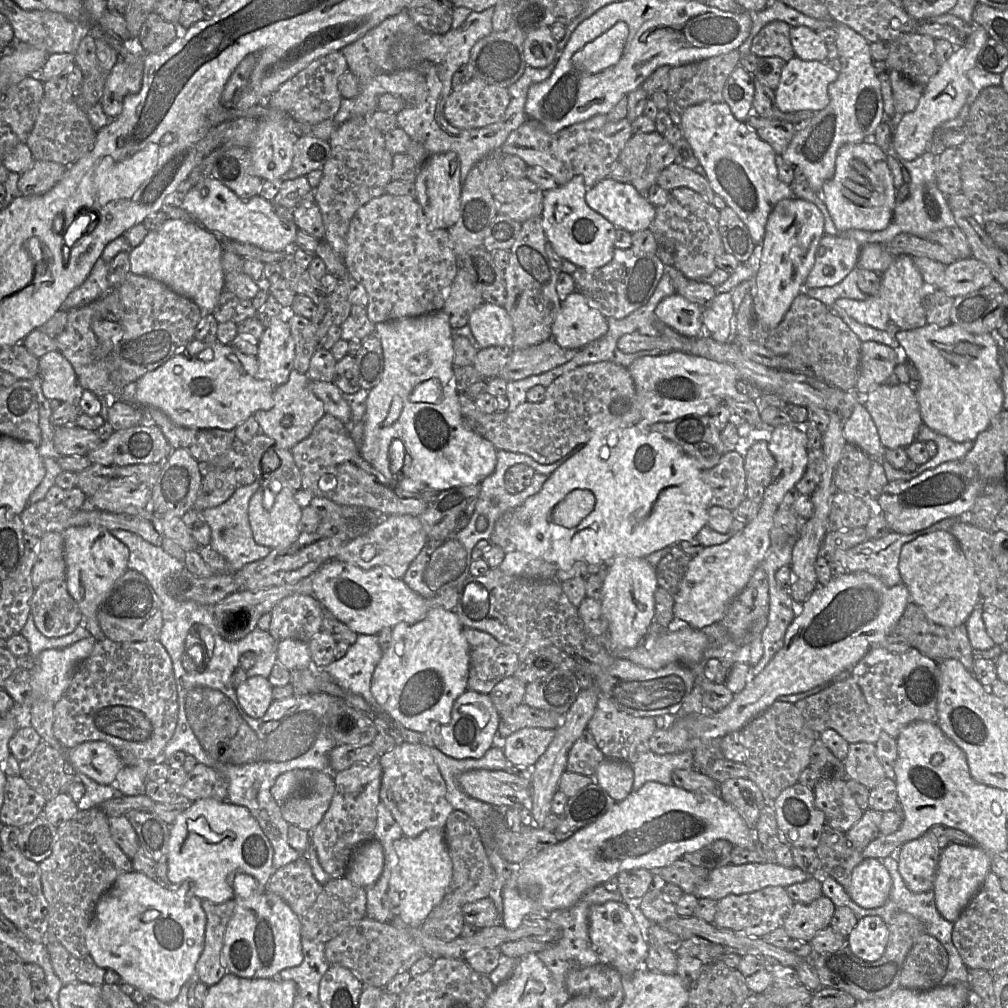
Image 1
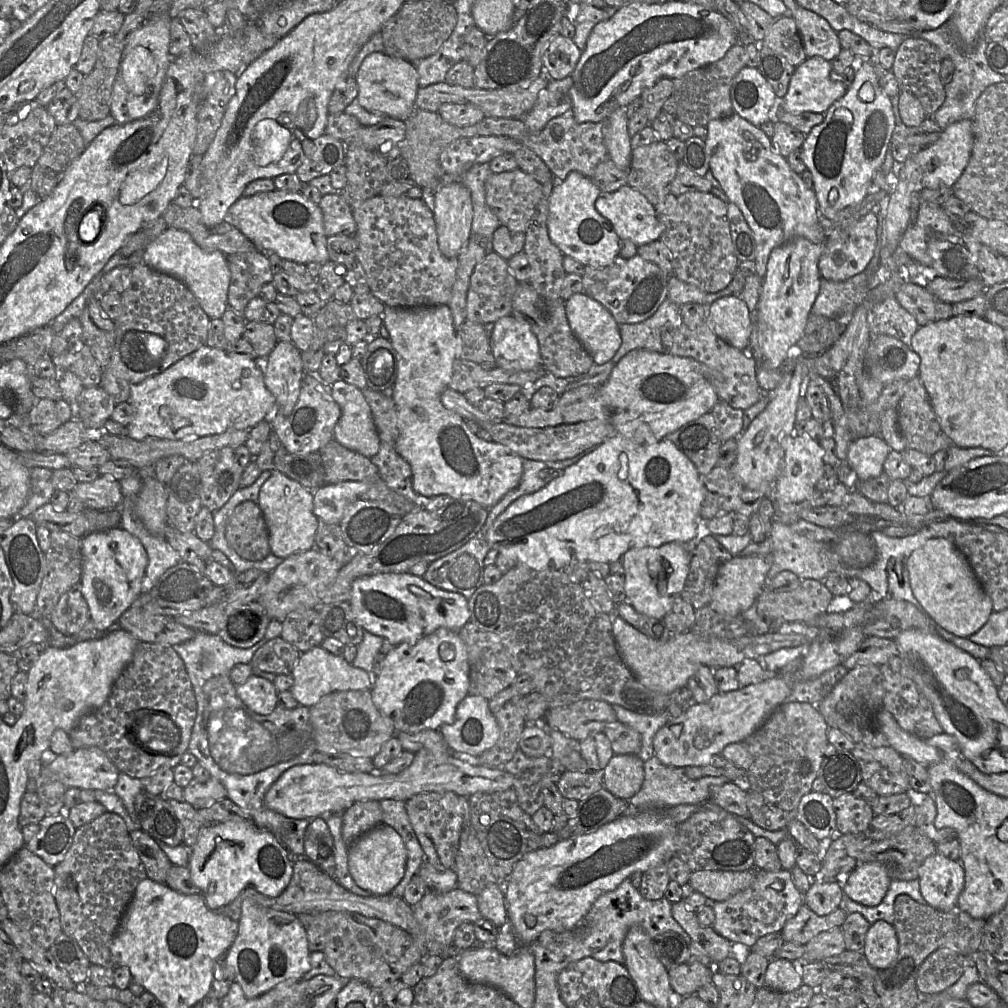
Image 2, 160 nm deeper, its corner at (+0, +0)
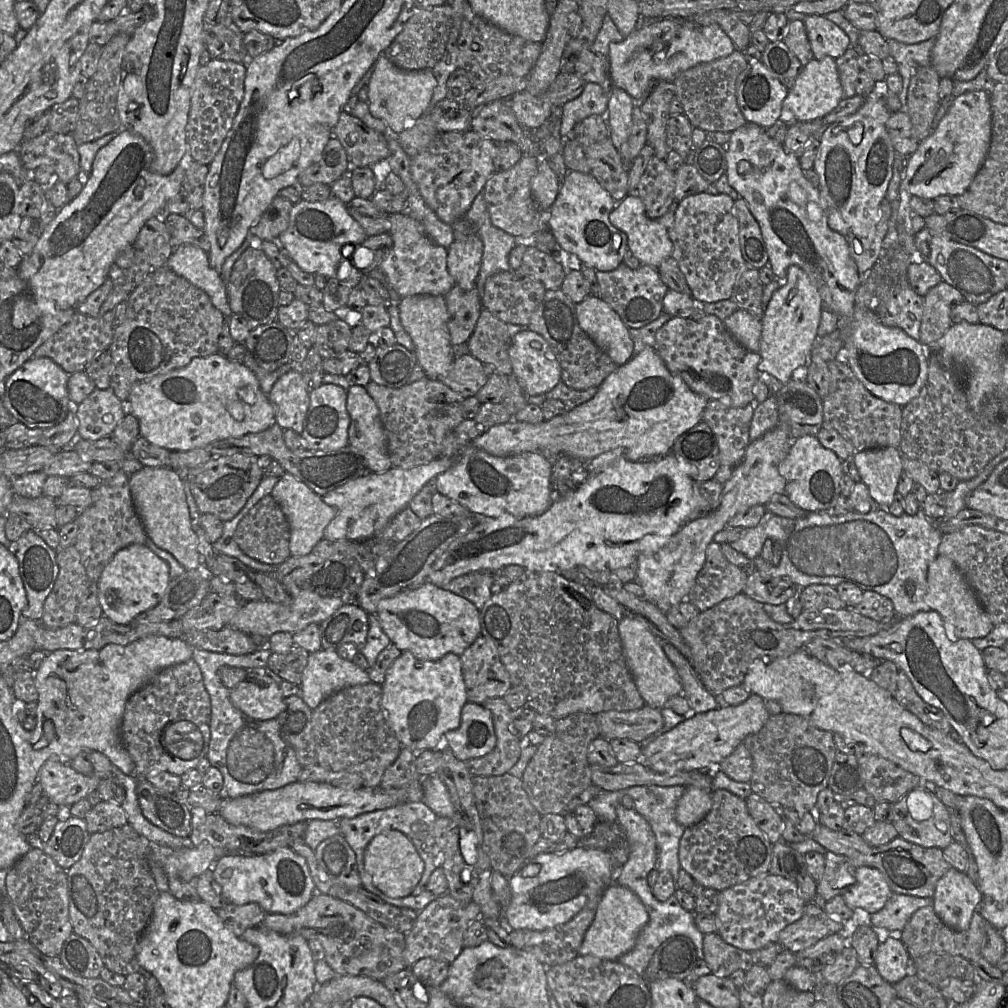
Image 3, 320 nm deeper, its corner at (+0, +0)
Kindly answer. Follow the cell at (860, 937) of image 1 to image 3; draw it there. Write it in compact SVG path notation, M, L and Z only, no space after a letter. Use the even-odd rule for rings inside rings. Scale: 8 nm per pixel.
M898 934L883 935L874 966L880 976L890 984L899 982L911 972L909 953Z

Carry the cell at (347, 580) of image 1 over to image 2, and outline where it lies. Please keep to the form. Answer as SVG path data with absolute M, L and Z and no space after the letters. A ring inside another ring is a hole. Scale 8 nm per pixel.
M380 573L358 578L352 584L349 604L358 624L364 630L389 640L395 646L402 642L415 645L421 638L439 628L459 632L470 619L468 600L462 594L435 587L411 573Z

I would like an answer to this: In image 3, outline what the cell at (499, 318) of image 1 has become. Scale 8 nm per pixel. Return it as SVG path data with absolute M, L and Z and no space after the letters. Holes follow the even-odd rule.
M528 328L512 337L509 357L512 374L527 396L544 394L561 381L561 368L552 349Z

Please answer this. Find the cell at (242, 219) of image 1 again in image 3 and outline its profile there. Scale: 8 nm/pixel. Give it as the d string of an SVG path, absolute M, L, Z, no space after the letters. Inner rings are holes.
M331 196L325 202L310 203L301 200L295 204L289 214L288 226L282 232L277 240L277 245L285 249L291 259L304 271L317 275L320 274L329 278L337 278L337 272L340 264L343 261L348 261L342 255L342 250L348 245L361 245L368 236L363 228L355 221L348 212L348 205L340 201L334 196Z

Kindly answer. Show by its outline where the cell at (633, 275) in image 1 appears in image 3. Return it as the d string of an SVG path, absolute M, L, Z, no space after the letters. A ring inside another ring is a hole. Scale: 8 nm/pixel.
M621 263L611 271L596 271L596 277L597 284L591 284L590 295L596 296L610 305L628 328L641 328L657 319L662 313L663 299L669 289L661 280L656 268L642 264L637 269L631 269L626 264Z

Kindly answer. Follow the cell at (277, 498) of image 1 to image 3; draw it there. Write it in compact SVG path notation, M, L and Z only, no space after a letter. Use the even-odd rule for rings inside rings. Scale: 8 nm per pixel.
M288 472L280 477L270 495L280 505L290 525L290 556L307 555L324 538L325 528L335 517L336 510L325 504L321 496Z

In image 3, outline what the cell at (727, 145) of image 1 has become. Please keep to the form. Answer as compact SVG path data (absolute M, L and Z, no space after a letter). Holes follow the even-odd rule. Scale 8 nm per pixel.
M746 123L730 134L726 145L728 182L740 197L746 200L751 213L759 223L769 255L768 264L775 279L785 280L791 265L802 268L817 287L824 309L838 316L838 328L845 333L842 358L854 375L875 397L904 407L919 395L927 380L928 349L902 329L884 325L872 308L857 308L855 298L862 282L862 275L850 255L846 238L829 227L826 203L821 199L819 189L805 177L798 156L787 152L782 144L766 134L765 129L755 124Z

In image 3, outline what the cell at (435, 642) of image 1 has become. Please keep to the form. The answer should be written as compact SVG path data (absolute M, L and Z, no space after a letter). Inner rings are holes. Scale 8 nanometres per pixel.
M402 651L387 669L381 687L381 707L387 724L403 747L418 753L427 749L441 750L445 732L458 728L461 723L461 710L467 702L467 696L461 660L454 653L448 653L438 660L421 660L409 651Z

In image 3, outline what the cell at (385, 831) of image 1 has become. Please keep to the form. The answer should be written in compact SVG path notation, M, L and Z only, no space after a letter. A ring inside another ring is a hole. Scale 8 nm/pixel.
M407 802L391 806L384 809L377 809L365 812L354 817L345 817L337 820L340 834L347 841L356 855L356 865L358 870L364 870L364 852L370 841L378 834L386 830L398 830L407 836L415 846L419 856L424 862L424 871L418 885L414 889L413 895L419 895L425 889L431 873L443 862L443 854L440 852L433 835L434 823L437 815L424 802Z

